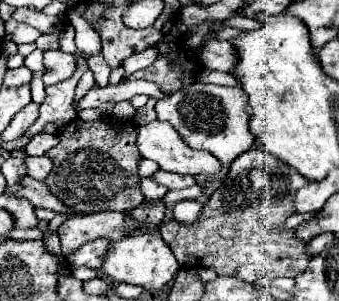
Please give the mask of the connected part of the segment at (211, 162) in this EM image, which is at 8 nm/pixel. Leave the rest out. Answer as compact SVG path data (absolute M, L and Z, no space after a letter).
M150 122L146 126L140 126L140 138L138 138L138 150L144 158L154 160L160 164L162 170L168 172L178 172L178 174L192 174L192 176L214 176L222 170L222 164L218 158L214 158L208 152L202 150L192 150L188 146L184 146L184 140L176 134L176 130L172 126L168 126L168 122Z

